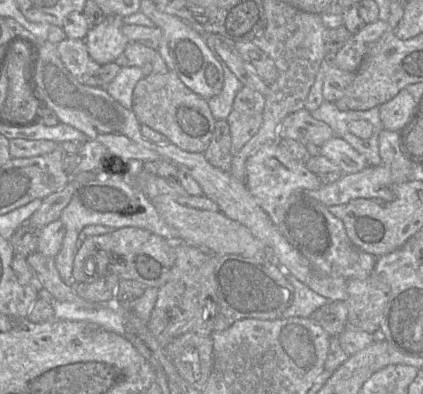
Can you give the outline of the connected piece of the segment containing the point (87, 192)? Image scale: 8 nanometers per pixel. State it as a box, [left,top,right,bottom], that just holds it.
[54,170,178,285]

